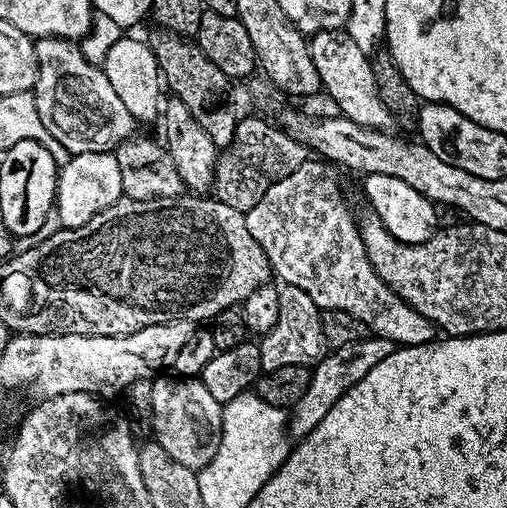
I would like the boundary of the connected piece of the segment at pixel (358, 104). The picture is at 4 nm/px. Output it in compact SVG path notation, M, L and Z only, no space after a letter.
M344 30L318 32L311 37L312 61L318 70L320 87L337 104L339 115L358 122L363 128L388 130L393 127L391 114L378 98L378 86L374 86L374 70L370 56L358 50L357 43Z

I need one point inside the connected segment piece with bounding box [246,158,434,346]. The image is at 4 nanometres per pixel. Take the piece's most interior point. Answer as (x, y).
(305, 228)

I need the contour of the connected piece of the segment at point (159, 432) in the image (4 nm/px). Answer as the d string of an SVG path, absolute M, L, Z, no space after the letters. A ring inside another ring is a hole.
M175 374L163 376L153 383L152 432L155 443L160 444L174 462L182 462L182 466L193 470L205 468L210 458L218 454L222 406L198 378L181 378Z

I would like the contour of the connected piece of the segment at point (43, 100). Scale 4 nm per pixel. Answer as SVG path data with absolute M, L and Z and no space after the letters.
M40 38L35 45L38 78L34 95L38 118L42 118L42 126L46 126L46 130L50 130L58 142L62 142L69 154L112 152L137 131L138 121L110 86L103 67L88 62L79 43Z

